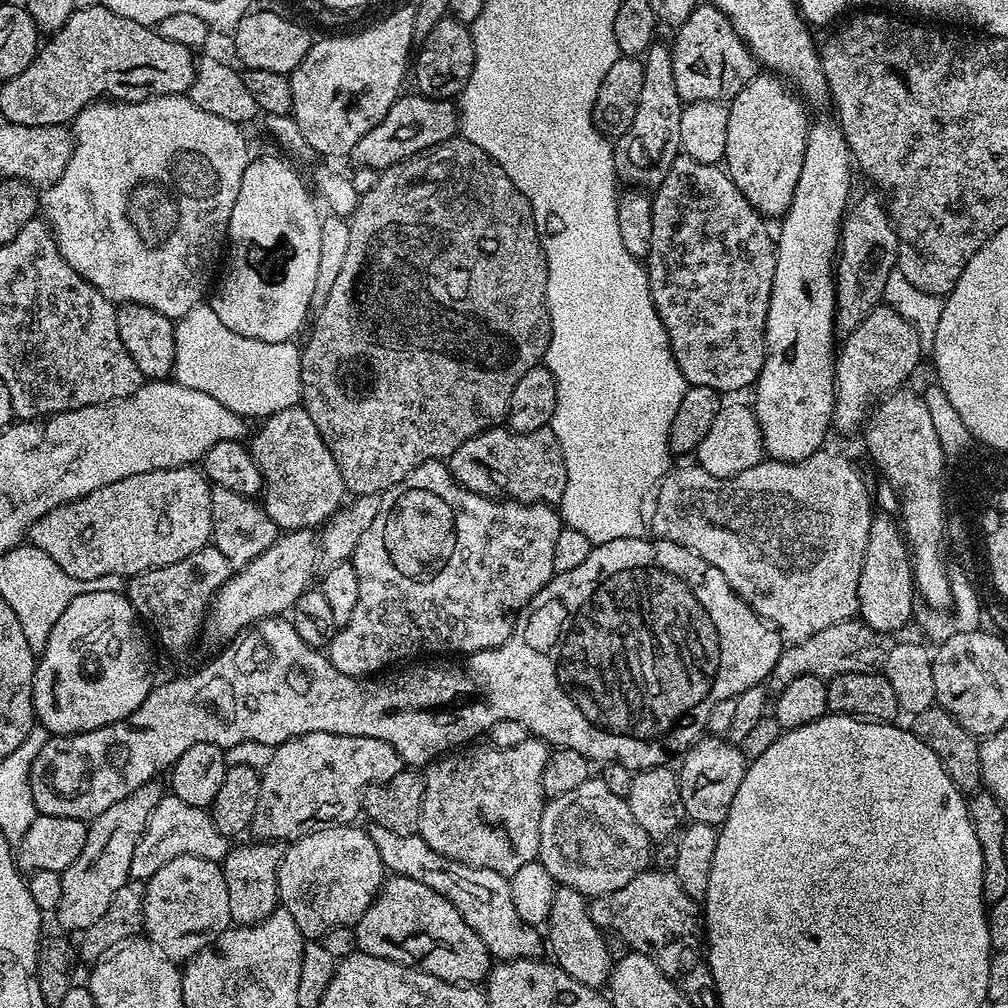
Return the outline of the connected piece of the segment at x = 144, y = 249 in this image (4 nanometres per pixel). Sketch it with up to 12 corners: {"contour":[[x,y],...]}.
{"contour":[[187,95],[87,104],[38,204],[106,299],[179,318],[250,159]]}

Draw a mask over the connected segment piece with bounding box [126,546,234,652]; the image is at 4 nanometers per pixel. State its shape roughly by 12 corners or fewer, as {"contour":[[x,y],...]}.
{"contour":[[205,546],[131,577],[126,595],[166,651],[201,635],[231,562]]}

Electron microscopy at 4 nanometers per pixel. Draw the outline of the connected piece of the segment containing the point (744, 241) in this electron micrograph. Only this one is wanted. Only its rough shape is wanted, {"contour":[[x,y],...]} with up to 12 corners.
{"contour":[[683,154],[652,196],[652,304],[689,386],[751,389],[765,217]]}

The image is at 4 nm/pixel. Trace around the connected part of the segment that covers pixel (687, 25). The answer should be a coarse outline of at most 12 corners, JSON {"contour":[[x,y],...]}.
{"contour":[[710,2],[675,29],[681,101],[731,102],[757,75]]}

